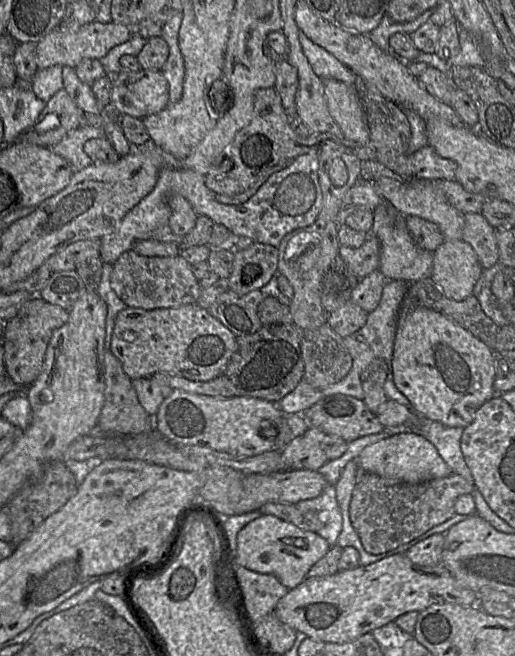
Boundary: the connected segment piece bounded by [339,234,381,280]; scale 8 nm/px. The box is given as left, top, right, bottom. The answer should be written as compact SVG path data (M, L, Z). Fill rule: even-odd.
M375 234L369 235L359 248L341 246L339 256L360 279L379 269L381 244Z

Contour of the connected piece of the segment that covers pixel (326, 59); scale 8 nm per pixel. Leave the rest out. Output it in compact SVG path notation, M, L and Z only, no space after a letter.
M300 30L299 42L303 53L315 74L322 80L336 79L346 84L354 84L358 76L324 48L313 43Z

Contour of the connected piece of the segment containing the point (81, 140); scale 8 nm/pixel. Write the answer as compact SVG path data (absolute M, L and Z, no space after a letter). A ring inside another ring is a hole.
M82 126L68 131L66 135L50 149L65 158L74 172L80 171L93 164L92 159L85 153L84 144L90 139L105 138L103 128Z

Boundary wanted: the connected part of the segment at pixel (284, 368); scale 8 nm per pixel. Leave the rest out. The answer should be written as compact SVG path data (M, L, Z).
M293 323L263 325L258 331L237 337L237 346L224 370L236 396L247 396L278 403L292 392L304 377L301 354L303 331Z

